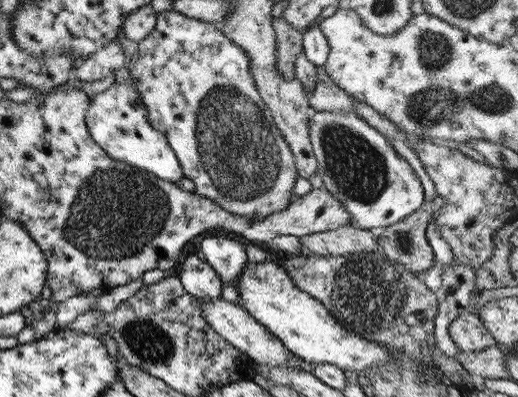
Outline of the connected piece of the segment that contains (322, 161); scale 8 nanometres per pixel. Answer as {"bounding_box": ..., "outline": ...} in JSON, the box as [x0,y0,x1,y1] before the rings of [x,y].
{"bounding_box":[309,111,423,232],"outline":[[[311,111],[309,141],[317,162],[316,174],[326,189],[349,212],[349,224],[374,232],[416,212],[423,203],[418,176],[385,139],[355,112]]]}

